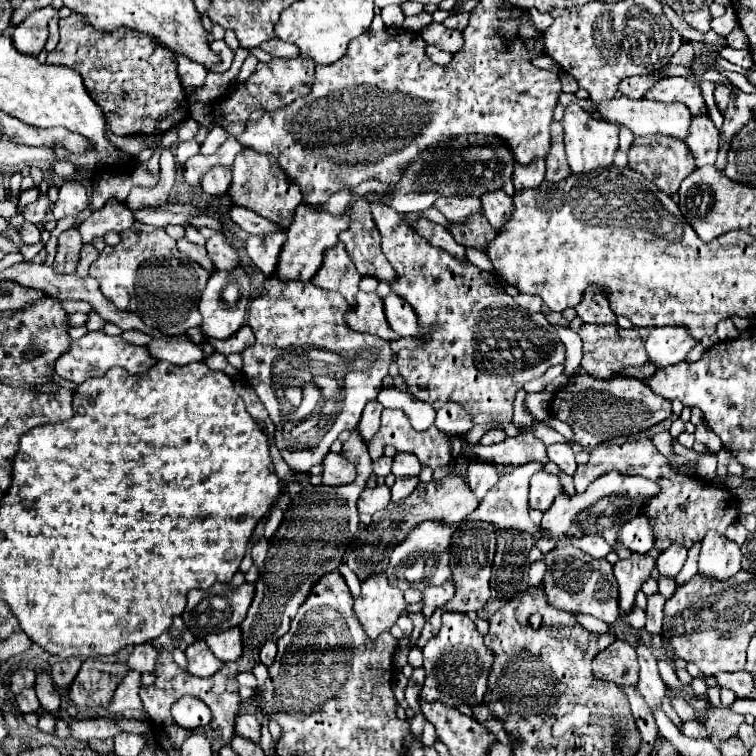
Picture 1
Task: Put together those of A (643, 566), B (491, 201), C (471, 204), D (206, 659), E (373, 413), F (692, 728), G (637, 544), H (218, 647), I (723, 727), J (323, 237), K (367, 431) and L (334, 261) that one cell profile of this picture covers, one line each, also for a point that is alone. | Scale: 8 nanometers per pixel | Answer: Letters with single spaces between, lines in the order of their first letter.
A
B
C
D
E K
F
G
H
I
J
L

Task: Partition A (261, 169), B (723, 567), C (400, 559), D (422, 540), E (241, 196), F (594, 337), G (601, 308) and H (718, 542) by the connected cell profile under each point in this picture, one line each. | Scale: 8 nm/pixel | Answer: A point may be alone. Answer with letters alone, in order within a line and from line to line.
A E
B H
C D
F
G

